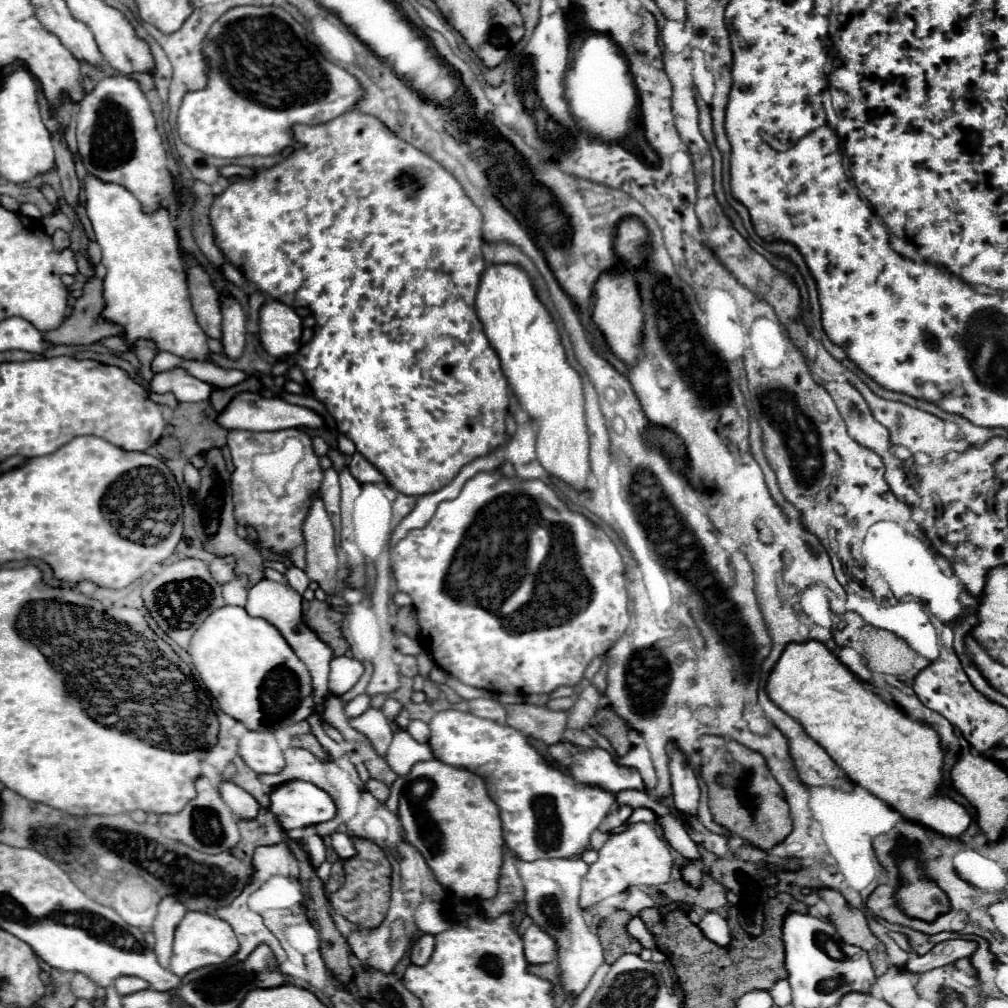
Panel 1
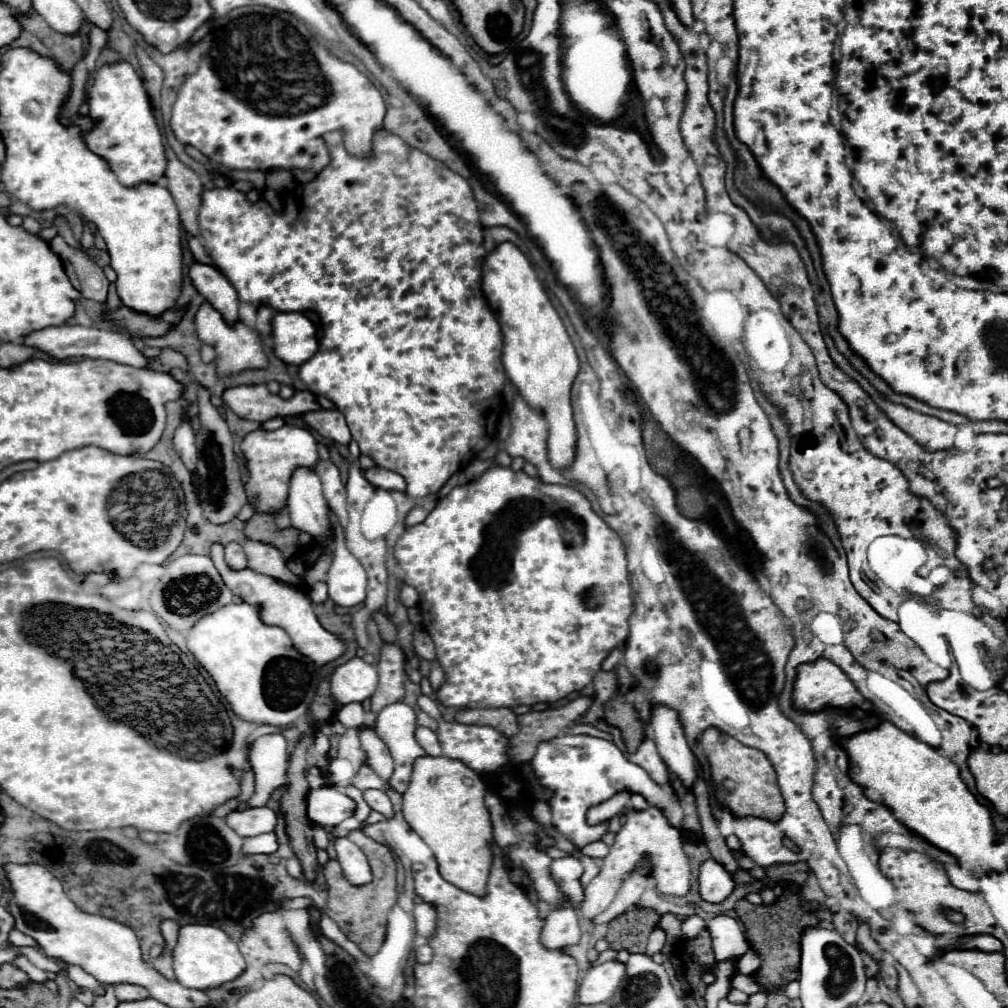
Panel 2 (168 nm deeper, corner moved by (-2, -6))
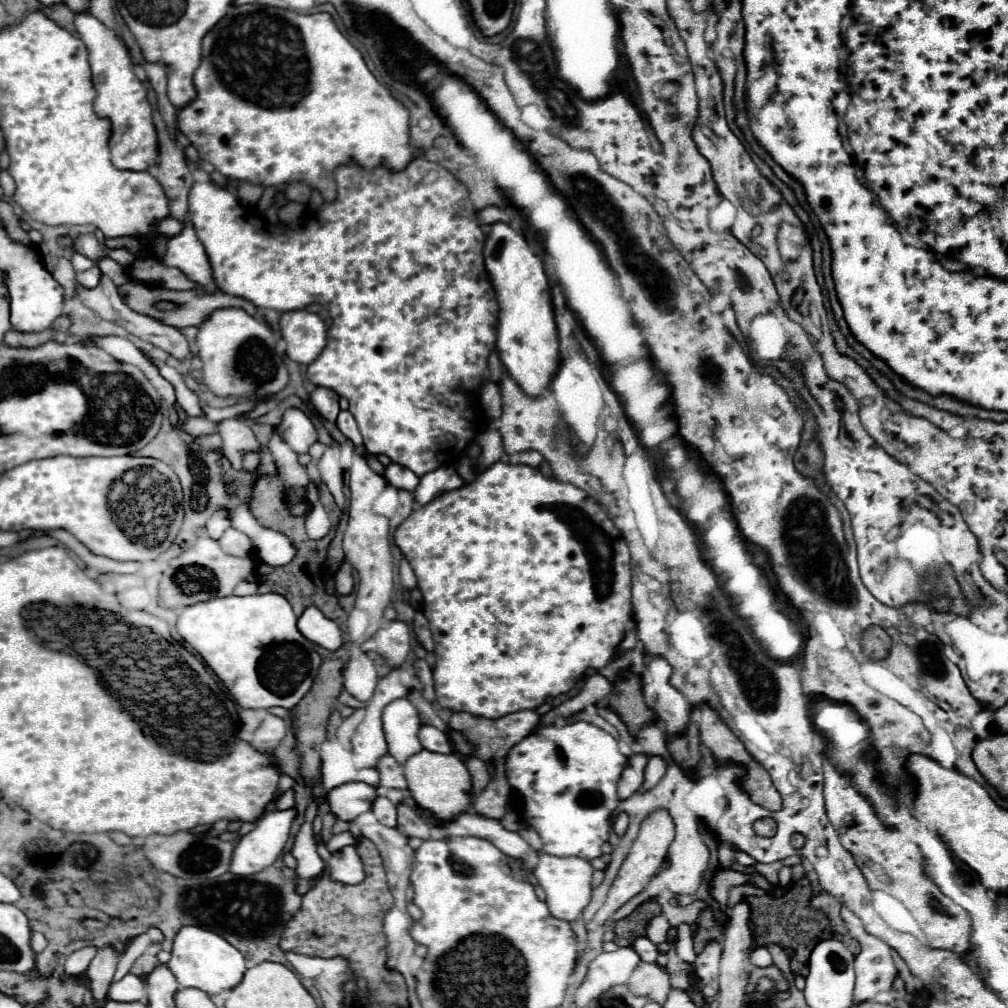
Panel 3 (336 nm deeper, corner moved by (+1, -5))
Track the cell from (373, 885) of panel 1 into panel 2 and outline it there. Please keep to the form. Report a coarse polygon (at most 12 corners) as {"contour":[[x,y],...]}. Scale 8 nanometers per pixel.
{"contour":[[360,830],[374,878],[346,882],[338,860],[320,868],[328,914],[372,956],[396,904],[396,862],[388,846]]}

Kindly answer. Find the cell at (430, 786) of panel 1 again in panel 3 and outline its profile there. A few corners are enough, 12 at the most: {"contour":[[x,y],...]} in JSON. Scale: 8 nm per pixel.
{"contour":[[453,753],[405,761],[417,805],[449,821],[471,805],[471,775]]}

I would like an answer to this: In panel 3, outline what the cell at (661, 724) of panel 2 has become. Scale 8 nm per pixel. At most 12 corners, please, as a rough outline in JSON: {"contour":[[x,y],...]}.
{"contour":[[653,655],[643,699],[667,733],[685,731],[693,707],[671,685],[673,667]]}

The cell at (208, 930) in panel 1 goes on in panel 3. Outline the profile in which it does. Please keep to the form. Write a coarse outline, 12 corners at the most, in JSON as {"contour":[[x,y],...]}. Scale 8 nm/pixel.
{"contour":[[201,927],[177,933],[167,967],[183,987],[233,989],[245,957]]}

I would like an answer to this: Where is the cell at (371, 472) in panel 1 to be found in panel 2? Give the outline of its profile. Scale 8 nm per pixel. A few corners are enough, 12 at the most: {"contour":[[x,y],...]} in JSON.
{"contour":[[374,466],[364,470],[366,480],[376,488],[404,490],[404,478]]}

